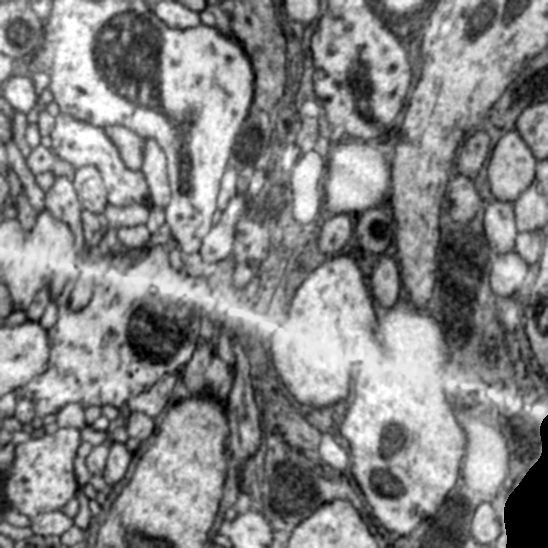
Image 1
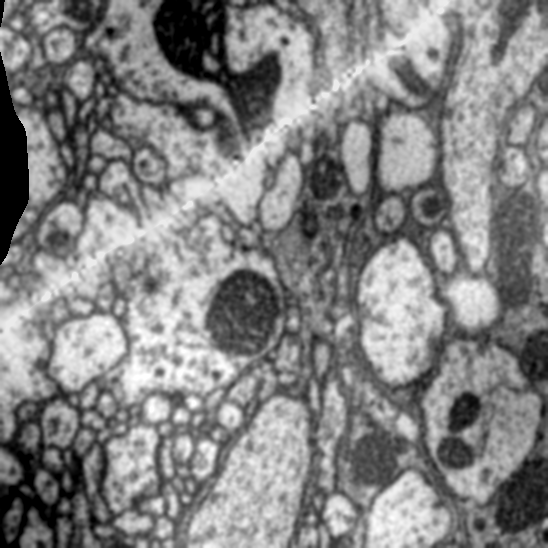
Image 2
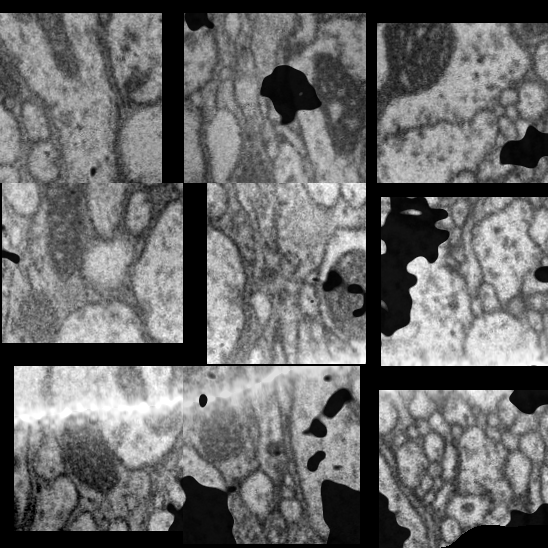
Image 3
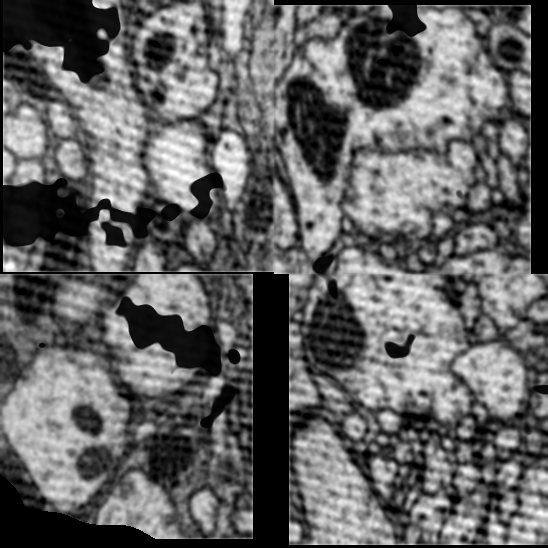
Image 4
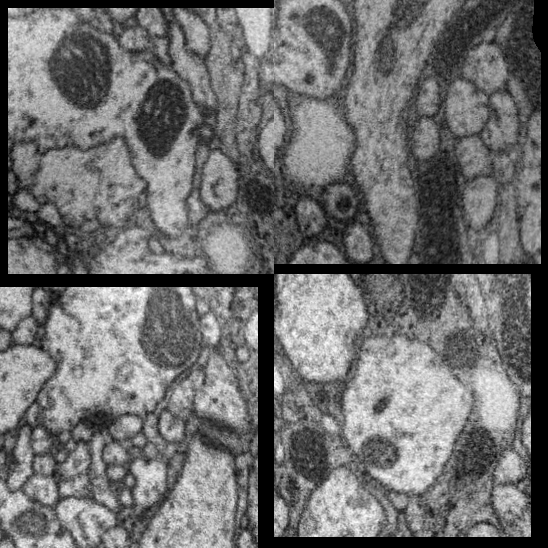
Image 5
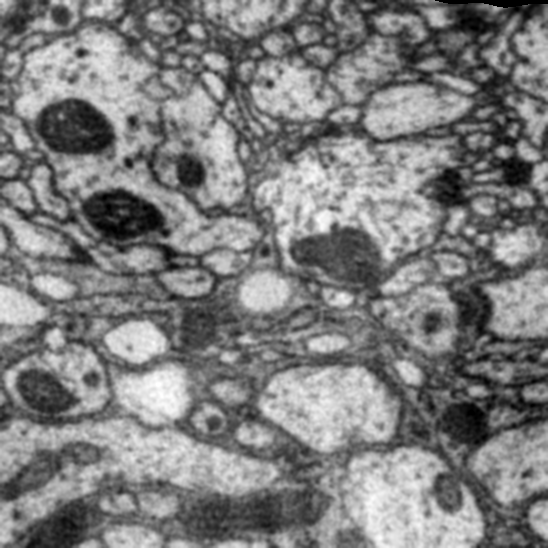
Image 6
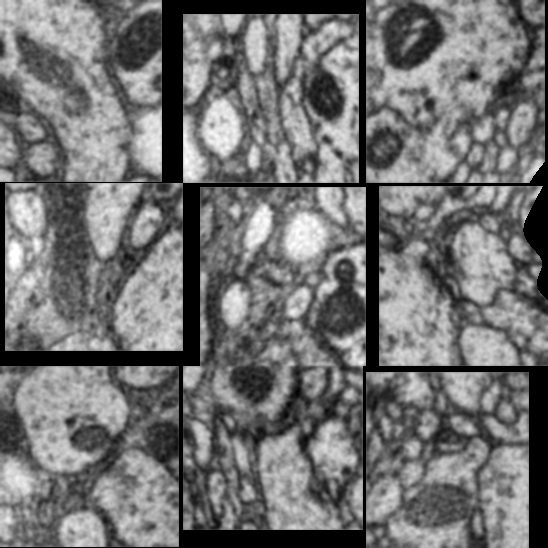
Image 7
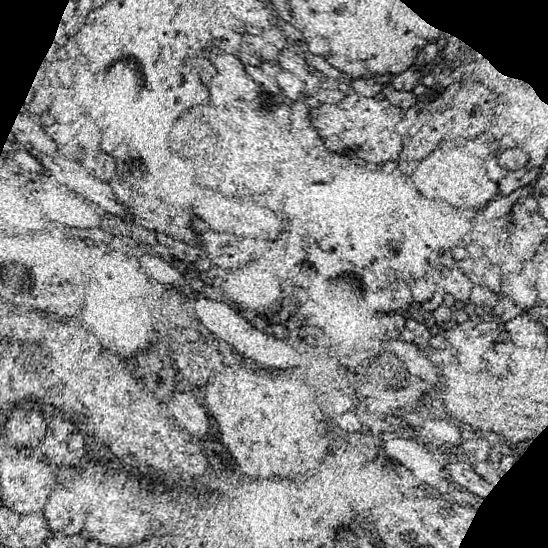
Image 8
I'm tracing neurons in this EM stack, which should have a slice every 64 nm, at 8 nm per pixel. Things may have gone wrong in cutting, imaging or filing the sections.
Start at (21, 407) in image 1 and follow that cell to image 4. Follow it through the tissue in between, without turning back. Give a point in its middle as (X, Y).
(467, 429)

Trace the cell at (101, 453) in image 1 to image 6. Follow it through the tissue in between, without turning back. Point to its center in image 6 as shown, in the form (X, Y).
(483, 205)

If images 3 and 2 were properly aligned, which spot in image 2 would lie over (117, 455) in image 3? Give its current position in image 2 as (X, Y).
(499, 493)

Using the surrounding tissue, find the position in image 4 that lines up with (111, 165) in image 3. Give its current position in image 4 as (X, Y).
(140, 176)

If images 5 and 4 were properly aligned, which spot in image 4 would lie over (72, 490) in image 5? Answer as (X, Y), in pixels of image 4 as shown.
(438, 480)

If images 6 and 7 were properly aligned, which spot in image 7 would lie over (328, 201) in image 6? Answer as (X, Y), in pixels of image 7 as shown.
(390, 295)

